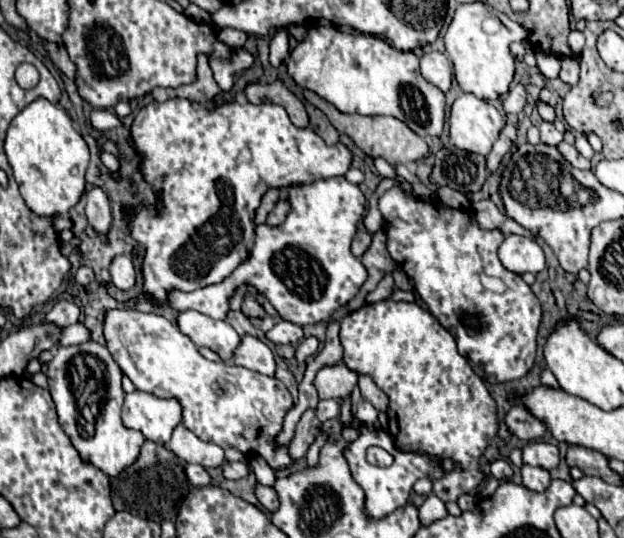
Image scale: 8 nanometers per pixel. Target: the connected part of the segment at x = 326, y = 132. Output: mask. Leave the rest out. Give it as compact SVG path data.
M318 109L310 115L310 129L316 135L320 135L324 139L324 143L328 143L328 145L338 143L338 131L330 125L330 121L326 119L326 115L322 111L318 111Z

